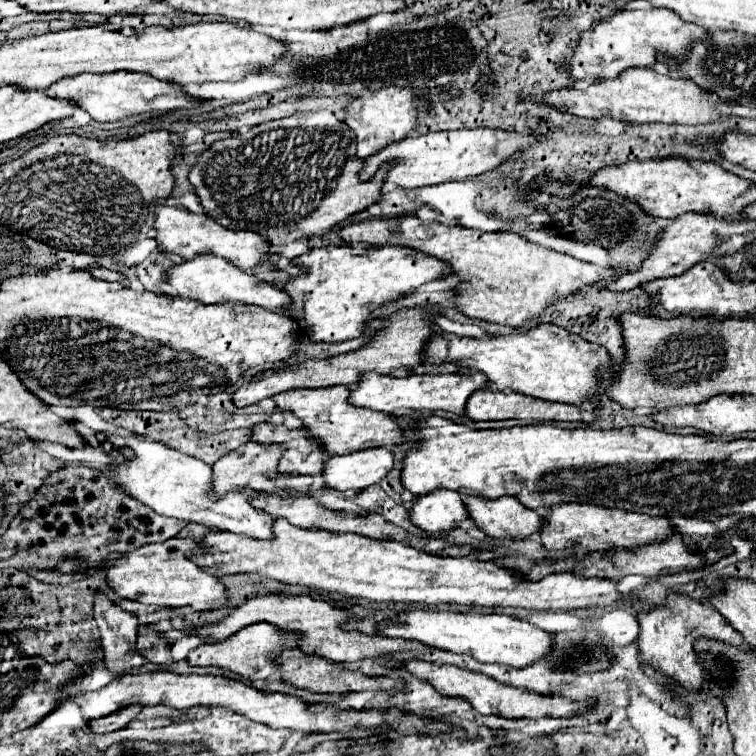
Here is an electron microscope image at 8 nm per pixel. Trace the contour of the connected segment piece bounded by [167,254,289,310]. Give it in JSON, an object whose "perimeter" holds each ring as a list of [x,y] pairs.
{"perimeter":[[[197,254],[191,260],[185,260],[177,266],[173,266],[167,272],[167,284],[177,290],[181,298],[191,298],[191,300],[201,300],[203,304],[217,304],[217,302],[245,302],[245,304],[255,304],[267,310],[281,310],[289,304],[289,296],[279,290],[273,284],[257,280],[257,276],[247,274],[233,266],[231,262],[217,258],[213,254]]]}

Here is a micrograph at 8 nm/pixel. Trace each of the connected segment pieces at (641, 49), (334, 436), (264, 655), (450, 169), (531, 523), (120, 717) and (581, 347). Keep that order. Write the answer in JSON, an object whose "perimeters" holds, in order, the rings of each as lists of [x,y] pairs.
{"perimeters":[[[[651,8],[651,10],[623,10],[609,18],[603,18],[595,24],[595,28],[585,30],[573,52],[573,58],[563,66],[571,78],[587,80],[587,78],[615,78],[627,68],[651,68],[657,58],[655,52],[663,52],[675,56],[679,60],[687,58],[693,42],[709,40],[709,34],[697,26],[683,22],[675,12],[667,8]]],[[[335,386],[335,388],[319,388],[319,390],[305,390],[305,388],[287,390],[275,394],[271,400],[279,410],[291,410],[303,422],[307,436],[317,444],[321,444],[325,452],[329,452],[331,456],[403,442],[403,432],[397,424],[397,418],[367,408],[351,406],[347,398],[349,398],[349,388]]],[[[259,622],[259,624],[251,624],[243,630],[239,630],[237,634],[233,634],[225,642],[197,646],[195,650],[189,652],[187,662],[191,666],[227,668],[227,670],[231,670],[247,680],[275,680],[275,678],[279,678],[279,666],[275,666],[273,658],[277,654],[281,654],[285,648],[295,648],[297,642],[299,642],[299,634],[279,630],[267,622]]],[[[475,128],[475,130],[451,130],[451,132],[429,132],[423,136],[403,138],[399,142],[391,142],[365,160],[363,170],[359,172],[359,180],[367,182],[373,174],[377,174],[385,162],[391,162],[385,182],[393,182],[401,188],[421,188],[443,184],[449,180],[465,180],[483,172],[497,168],[507,158],[515,156],[517,150],[529,148],[535,142],[531,134],[517,134],[517,132],[503,132],[491,128]]],[[[463,498],[469,518],[479,530],[491,538],[527,538],[541,530],[543,518],[537,512],[527,510],[517,498]]],[[[127,706],[127,708],[121,708],[119,712],[111,714],[111,716],[105,716],[105,718],[99,718],[99,720],[93,720],[91,722],[91,732],[113,732],[113,730],[121,730],[125,728],[131,720],[135,720],[135,716],[139,714],[139,706]]],[[[537,324],[527,332],[507,336],[463,338],[455,334],[435,334],[423,348],[425,364],[451,362],[463,368],[477,368],[483,372],[497,390],[513,390],[541,400],[579,404],[583,400],[595,402],[597,368],[609,362],[609,354],[603,346],[583,342],[583,338],[569,334],[555,324]]]]}

